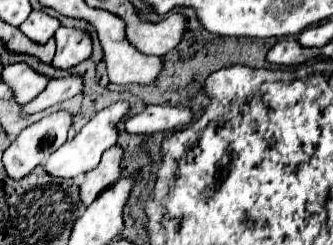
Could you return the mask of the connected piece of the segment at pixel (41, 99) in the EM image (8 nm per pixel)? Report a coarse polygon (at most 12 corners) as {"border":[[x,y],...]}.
{"border":[[78,75],[52,79],[36,99],[22,105],[20,115],[44,111],[78,95]]}

